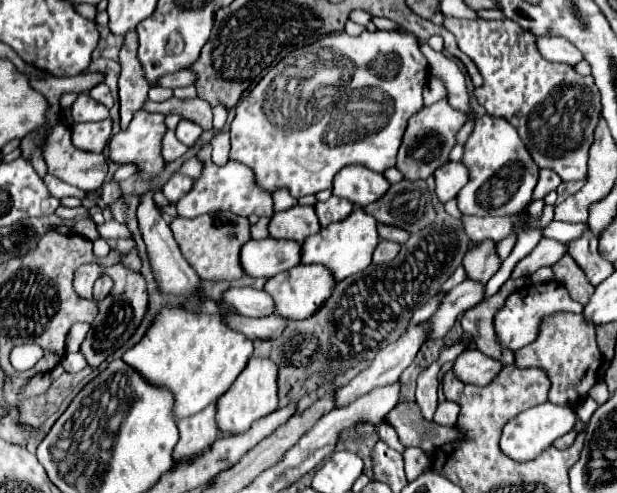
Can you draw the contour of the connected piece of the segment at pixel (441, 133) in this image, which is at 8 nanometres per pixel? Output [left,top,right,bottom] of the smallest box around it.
[397,99,467,179]

